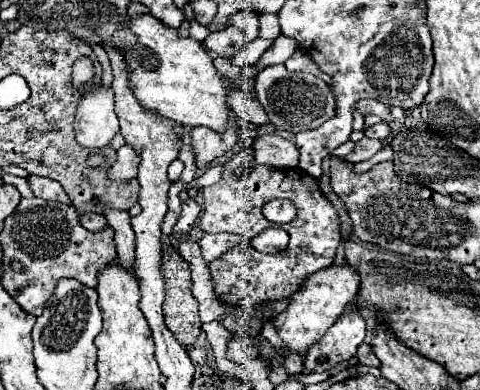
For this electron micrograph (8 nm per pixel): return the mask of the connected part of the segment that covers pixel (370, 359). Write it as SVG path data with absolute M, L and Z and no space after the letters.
M363 342L363 344L359 346L359 350L357 350L357 358L359 358L359 364L365 364L365 366L375 366L375 368L379 368L379 358L375 356L373 348L371 348L367 342Z

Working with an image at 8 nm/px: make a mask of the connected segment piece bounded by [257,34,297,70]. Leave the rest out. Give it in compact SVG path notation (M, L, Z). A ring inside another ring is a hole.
M281 34L281 36L275 40L275 44L259 58L257 68L263 70L265 66L271 66L271 64L277 64L277 62L285 62L295 50L297 50L297 42L291 42L287 36Z

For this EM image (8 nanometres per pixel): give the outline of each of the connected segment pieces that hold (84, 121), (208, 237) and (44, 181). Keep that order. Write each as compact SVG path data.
M97 88L85 94L75 114L75 138L87 150L105 148L119 132L119 120L113 110L113 90Z
M219 232L219 234L203 234L203 238L199 240L201 252L205 262L209 264L211 260L219 258L221 254L225 254L229 248L233 248L235 244L239 244L239 236L235 234L227 234L227 232Z
M31 176L29 178L29 184L33 188L33 194L37 198L43 198L43 200L51 200L51 202L63 202L67 206L73 206L71 198L63 192L63 186L55 180L49 180L49 178L39 178L39 176Z

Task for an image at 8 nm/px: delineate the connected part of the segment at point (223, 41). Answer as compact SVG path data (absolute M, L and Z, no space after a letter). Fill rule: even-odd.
M227 26L223 30L217 30L217 32L211 32L211 36L203 42L209 50L217 52L219 56L231 60L241 48L247 46L245 42L245 36L241 34L241 30L237 26Z

